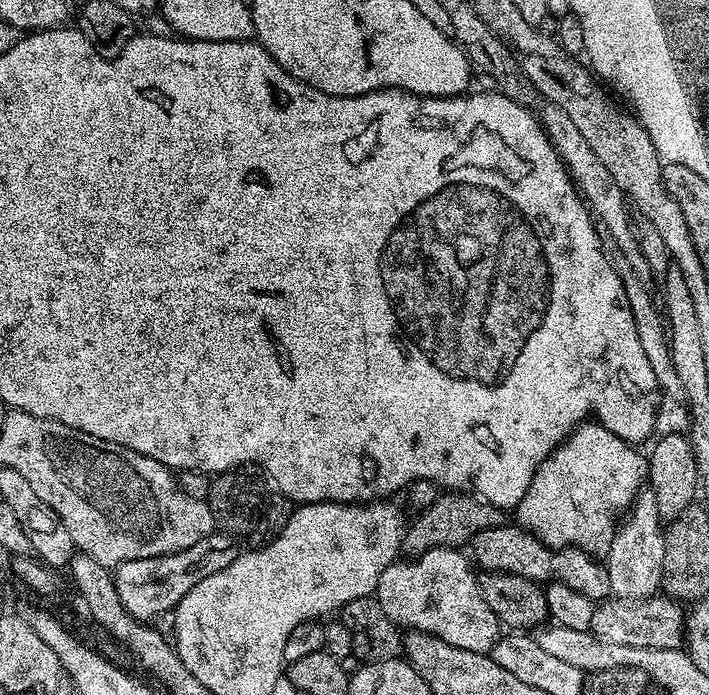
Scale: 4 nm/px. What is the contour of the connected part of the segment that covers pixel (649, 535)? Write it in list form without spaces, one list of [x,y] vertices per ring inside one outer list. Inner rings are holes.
[[[643,489],[625,518],[617,525],[606,549],[604,565],[610,578],[610,594],[619,600],[647,600],[661,589],[664,528],[651,489]]]

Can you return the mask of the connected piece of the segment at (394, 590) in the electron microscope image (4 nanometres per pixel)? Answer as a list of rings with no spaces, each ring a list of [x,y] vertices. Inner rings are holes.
[[[435,548],[415,558],[397,559],[395,564],[382,570],[382,578],[378,578],[374,595],[382,610],[386,610],[388,617],[401,629],[425,632],[437,636],[450,646],[488,654],[491,653],[497,640],[501,639],[502,623],[487,606],[480,592],[477,573],[472,573],[473,565],[469,557],[465,553],[464,557],[462,553],[463,551],[454,548]]]

